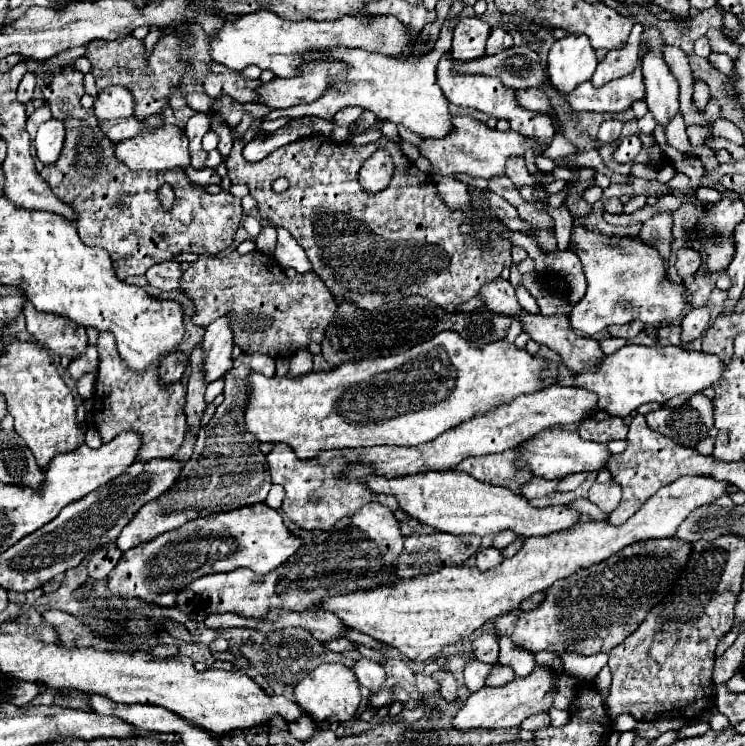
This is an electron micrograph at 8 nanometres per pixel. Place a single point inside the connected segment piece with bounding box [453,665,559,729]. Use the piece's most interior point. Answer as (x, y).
(502, 707)

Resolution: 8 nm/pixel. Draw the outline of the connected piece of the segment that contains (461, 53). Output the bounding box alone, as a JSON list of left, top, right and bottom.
[453,17,491,61]

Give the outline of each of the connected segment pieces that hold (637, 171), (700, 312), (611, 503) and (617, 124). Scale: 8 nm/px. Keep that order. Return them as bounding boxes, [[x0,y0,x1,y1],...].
[[631,163,658,180],[681,305,711,341],[589,483,623,513],[597,119,623,143]]

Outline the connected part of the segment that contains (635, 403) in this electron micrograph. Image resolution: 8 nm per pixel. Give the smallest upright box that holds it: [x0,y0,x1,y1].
[575,345,727,417]

